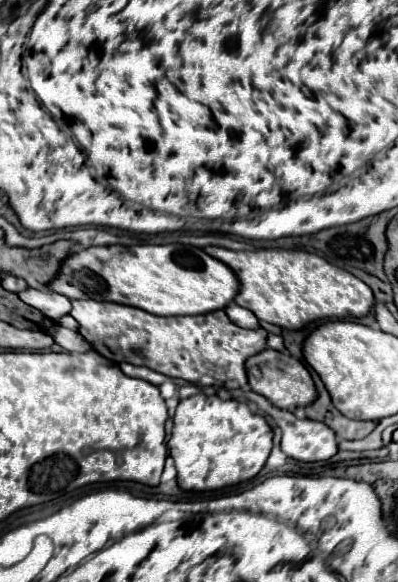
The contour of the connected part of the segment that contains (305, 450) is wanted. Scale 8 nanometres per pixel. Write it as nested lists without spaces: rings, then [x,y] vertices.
[[[249,394],[249,396],[263,412],[277,418],[279,428],[283,430],[281,450],[289,458],[295,458],[299,462],[321,462],[337,454],[339,448],[337,448],[335,432],[327,424],[309,418],[301,420],[289,410],[275,408],[259,394]]]

